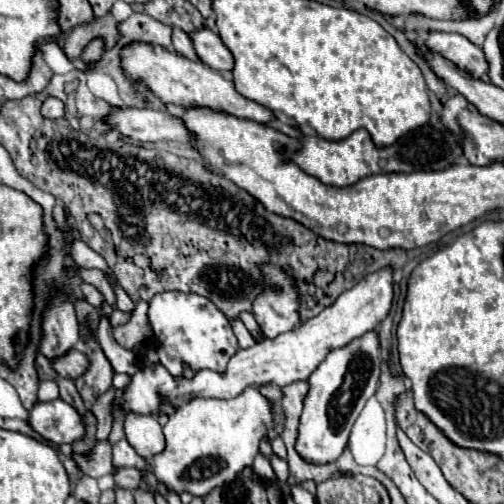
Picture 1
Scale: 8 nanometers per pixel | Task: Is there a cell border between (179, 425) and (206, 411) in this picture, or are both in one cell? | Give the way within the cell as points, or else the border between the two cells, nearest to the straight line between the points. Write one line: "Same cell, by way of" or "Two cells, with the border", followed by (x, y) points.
Same cell, by way of (193, 418)

